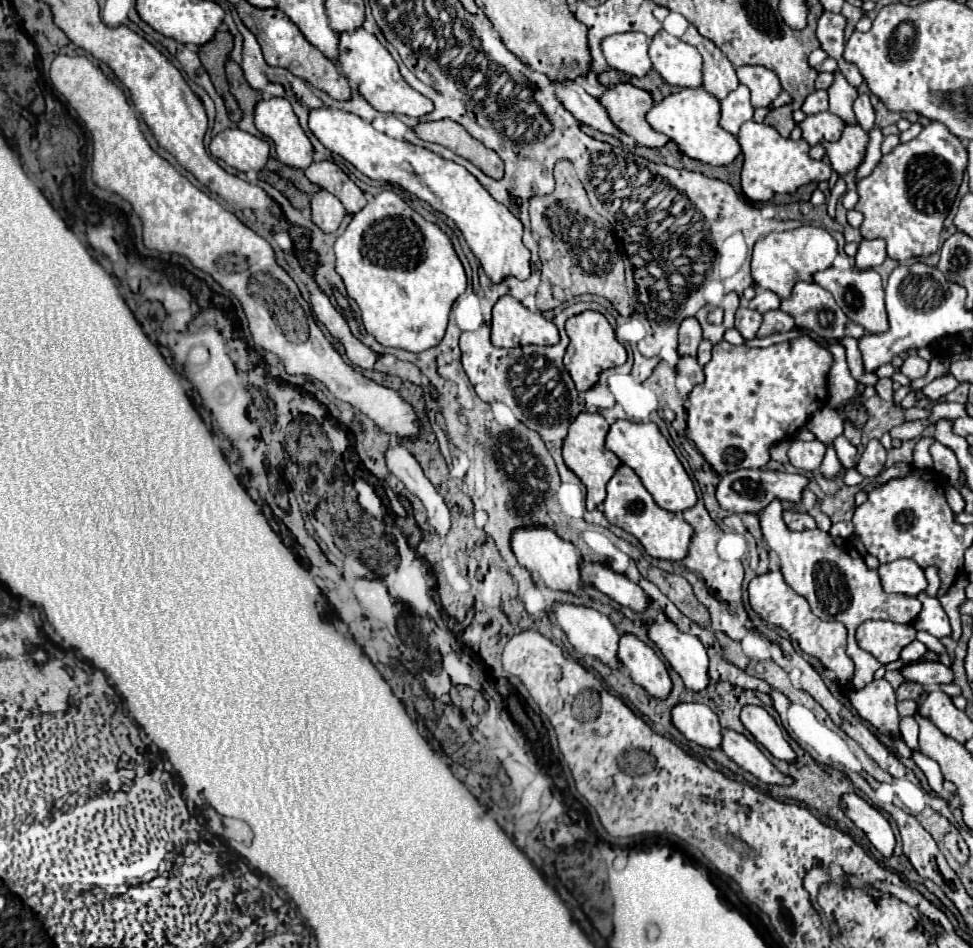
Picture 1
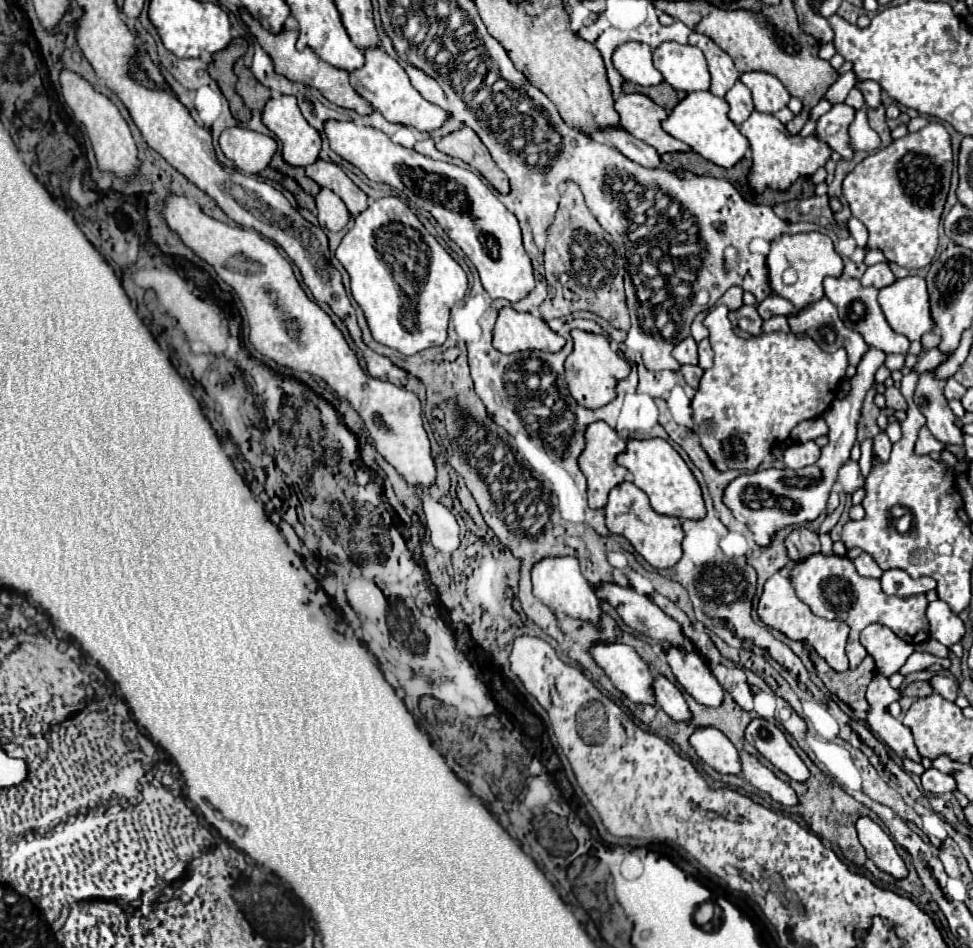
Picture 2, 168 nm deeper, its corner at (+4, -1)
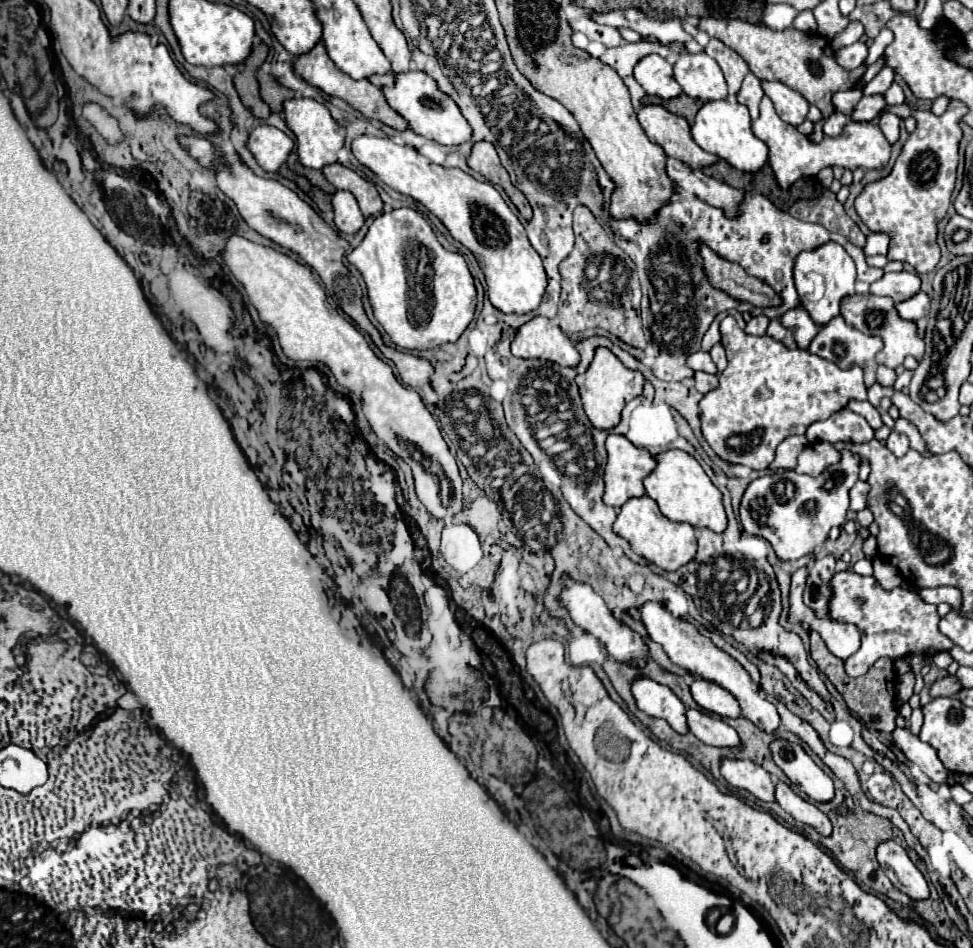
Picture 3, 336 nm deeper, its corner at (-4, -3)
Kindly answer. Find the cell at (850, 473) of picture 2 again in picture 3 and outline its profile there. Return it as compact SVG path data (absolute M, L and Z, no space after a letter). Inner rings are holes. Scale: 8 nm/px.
M857 481L855 487L851 489L851 511L863 511L865 509L865 501L867 501L867 493L869 487L865 481Z

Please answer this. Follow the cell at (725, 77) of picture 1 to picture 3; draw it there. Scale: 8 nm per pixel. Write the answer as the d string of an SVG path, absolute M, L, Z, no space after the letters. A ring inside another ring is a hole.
M711 39L705 47L705 53L719 63L719 67L725 75L725 81L729 85L729 97L727 99L735 101L737 93L741 89L741 83L743 83L745 75L749 73L749 65L743 61L741 55L737 55L733 49L729 49L719 39Z

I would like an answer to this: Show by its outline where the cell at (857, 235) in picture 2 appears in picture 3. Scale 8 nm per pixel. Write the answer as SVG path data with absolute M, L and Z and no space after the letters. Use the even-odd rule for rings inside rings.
M871 233L867 237L867 245L865 245L865 253L867 255L887 255L889 251L889 235L887 233Z

